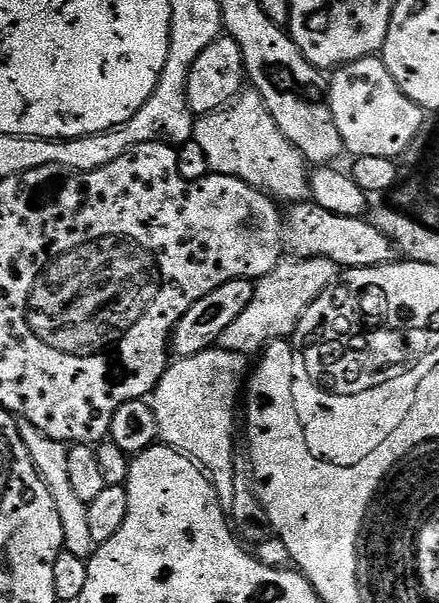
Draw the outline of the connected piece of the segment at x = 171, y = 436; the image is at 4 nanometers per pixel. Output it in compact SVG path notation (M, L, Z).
M214 347L212 349L204 349L199 351L199 355L191 355L190 357L177 357L170 360L169 366L165 369L163 379L159 379L159 383L154 387L151 394L151 404L155 411L155 423L157 424L158 438L164 444L168 445L170 449L177 449L179 452L190 457L191 460L197 462L202 469L205 470L209 482L215 487L215 491L219 495L219 503L223 508L229 510L231 507L231 499L235 499L235 471L233 470L233 459L235 456L235 450L233 450L233 412L238 412L239 398L243 393L243 386L246 384L247 378L251 372L251 361L246 354L239 351L227 351L220 347Z

